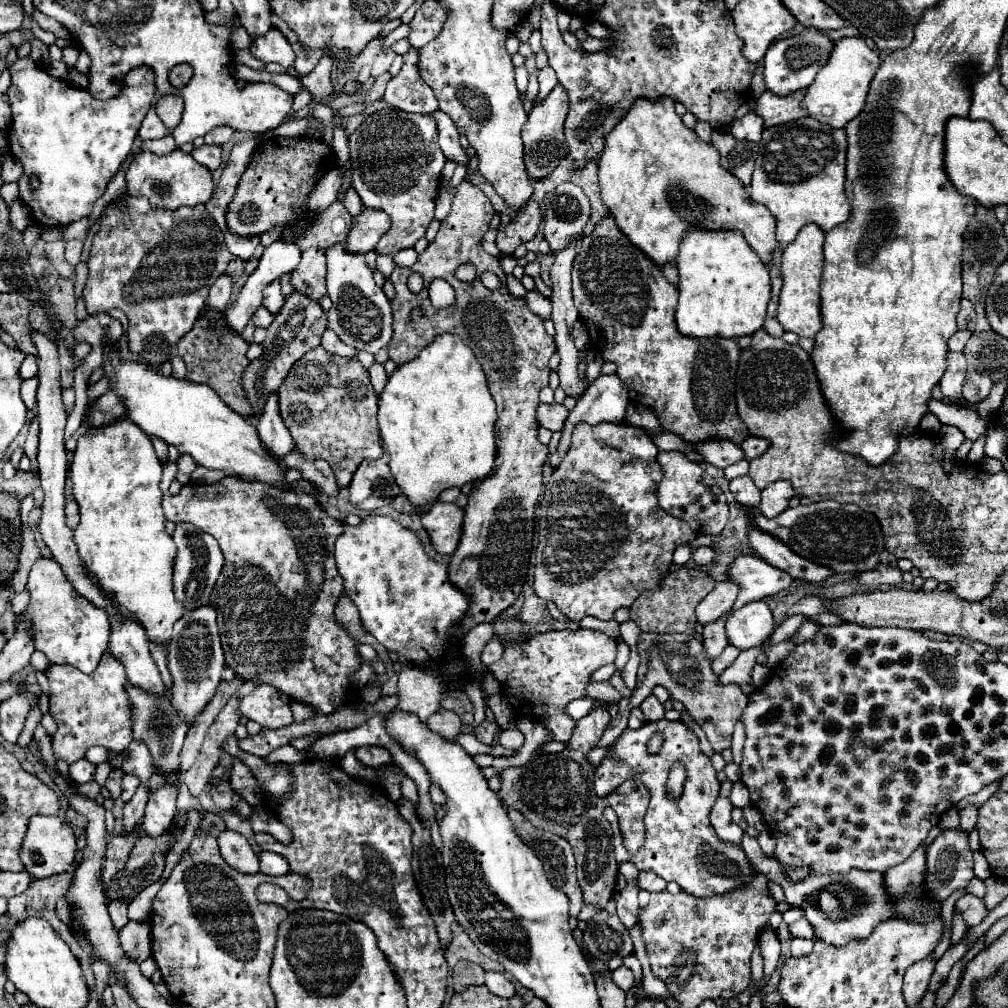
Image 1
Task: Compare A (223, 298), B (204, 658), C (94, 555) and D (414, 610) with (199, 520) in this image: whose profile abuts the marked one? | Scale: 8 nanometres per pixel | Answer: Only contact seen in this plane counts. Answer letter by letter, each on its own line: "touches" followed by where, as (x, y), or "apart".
A: apart
B: touches (218, 633)
C: touches (162, 508)
D: touches (335, 561)

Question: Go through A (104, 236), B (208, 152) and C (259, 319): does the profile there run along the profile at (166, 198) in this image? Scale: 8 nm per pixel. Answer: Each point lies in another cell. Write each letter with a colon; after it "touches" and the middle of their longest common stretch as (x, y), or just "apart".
A: touches (161, 206)
B: touches (199, 162)
C: apart

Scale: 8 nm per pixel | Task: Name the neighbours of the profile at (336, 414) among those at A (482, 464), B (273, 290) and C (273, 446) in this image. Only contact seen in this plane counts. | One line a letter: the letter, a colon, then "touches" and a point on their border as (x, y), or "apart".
A: touches (376, 418)
B: apart
C: touches (283, 422)

